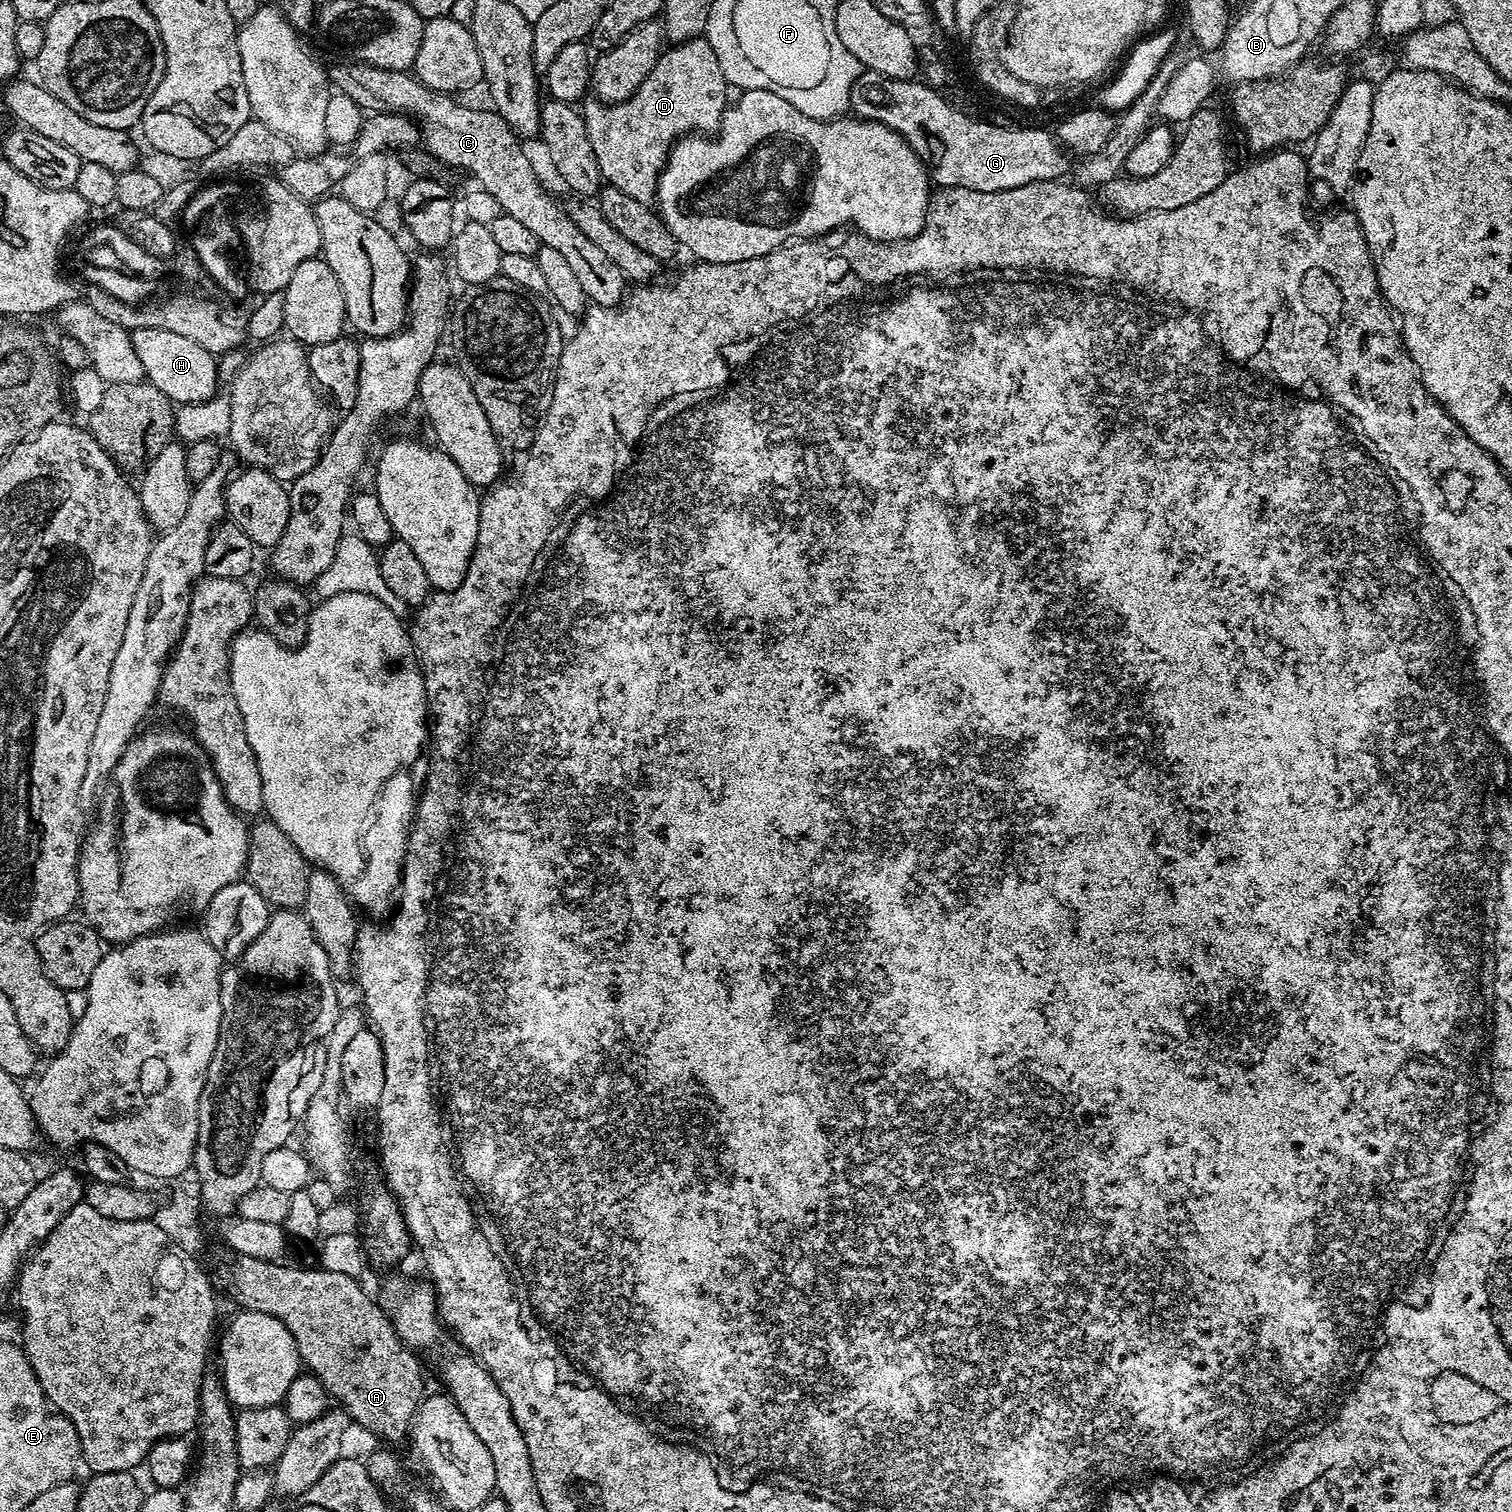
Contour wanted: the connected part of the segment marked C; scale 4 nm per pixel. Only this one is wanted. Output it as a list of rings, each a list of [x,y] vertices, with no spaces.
[[[343,62],[344,64],[336,64],[333,68],[329,67],[327,69],[328,78],[331,84],[331,87],[335,89],[337,93],[346,95],[350,98],[351,101],[355,102],[360,109],[363,109],[365,113],[371,114],[374,112],[399,112],[402,116],[411,116],[413,120],[416,121],[419,129],[420,135],[422,137],[423,147],[426,149],[429,156],[434,160],[440,161],[441,165],[447,166],[448,164],[452,168],[461,168],[464,172],[469,172],[470,175],[476,179],[475,183],[481,188],[485,188],[489,194],[493,196],[494,199],[498,202],[501,213],[503,215],[509,216],[510,218],[518,218],[518,222],[523,222],[530,231],[534,234],[536,238],[540,240],[541,245],[550,247],[551,249],[558,250],[559,253],[566,258],[568,265],[571,269],[574,270],[575,277],[578,278],[578,281],[582,284],[582,290],[585,291],[587,299],[591,301],[593,305],[602,307],[602,308],[614,308],[617,307],[623,301],[626,295],[626,281],[622,270],[618,270],[618,266],[614,266],[614,262],[610,262],[609,256],[601,250],[599,246],[594,246],[594,242],[590,242],[590,238],[586,238],[586,234],[583,234],[582,230],[579,230],[578,226],[574,225],[572,219],[569,218],[567,209],[561,204],[561,206],[548,194],[547,190],[542,186],[538,177],[536,177],[536,172],[532,169],[532,160],[530,157],[524,153],[524,148],[522,145],[521,137],[517,136],[513,132],[512,127],[509,126],[503,118],[498,115],[494,110],[489,110],[487,107],[476,109],[476,108],[467,108],[464,104],[459,104],[459,99],[453,98],[449,93],[446,92],[431,92],[427,86],[420,80],[417,80],[415,75],[411,71],[399,72],[398,70],[382,70],[381,68],[375,68],[369,64],[357,64],[355,62]]]

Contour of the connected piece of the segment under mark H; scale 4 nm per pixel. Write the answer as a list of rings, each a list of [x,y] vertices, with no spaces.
[[[134,328],[131,329],[131,334],[134,351],[138,354],[138,362],[142,362],[142,370],[148,383],[158,386],[158,390],[162,390],[162,394],[166,394],[166,398],[170,398],[173,405],[206,402],[210,397],[217,395],[217,357],[202,346],[198,346],[198,342],[194,342],[194,338],[185,338],[183,334],[174,334],[174,330],[162,330],[161,328]]]

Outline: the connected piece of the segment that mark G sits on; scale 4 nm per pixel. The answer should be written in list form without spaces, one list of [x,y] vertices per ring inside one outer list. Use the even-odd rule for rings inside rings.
[[[861,71],[848,102],[859,119],[890,126],[899,134],[924,163],[931,183],[940,188],[1001,192],[1043,180],[1060,180],[1070,172],[1069,153],[1053,133],[1051,136],[1044,128],[1007,128],[1004,124],[975,120],[967,116],[965,109],[948,104],[942,94],[916,78],[899,80]]]

